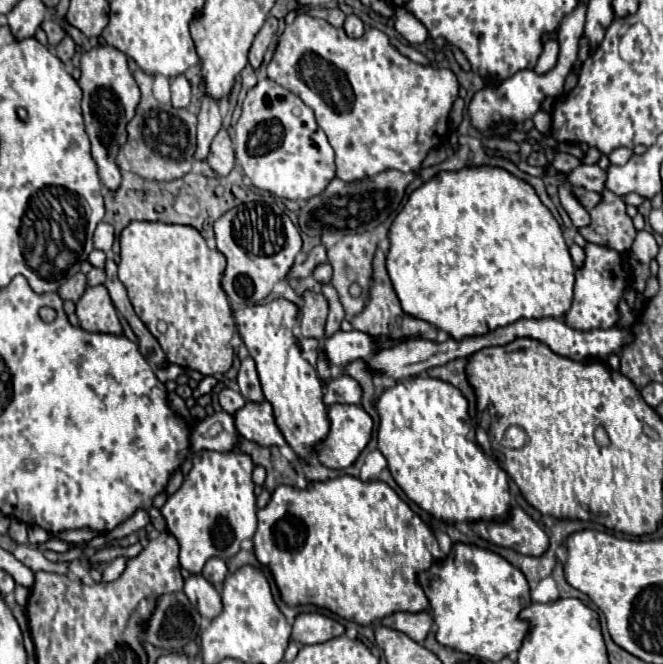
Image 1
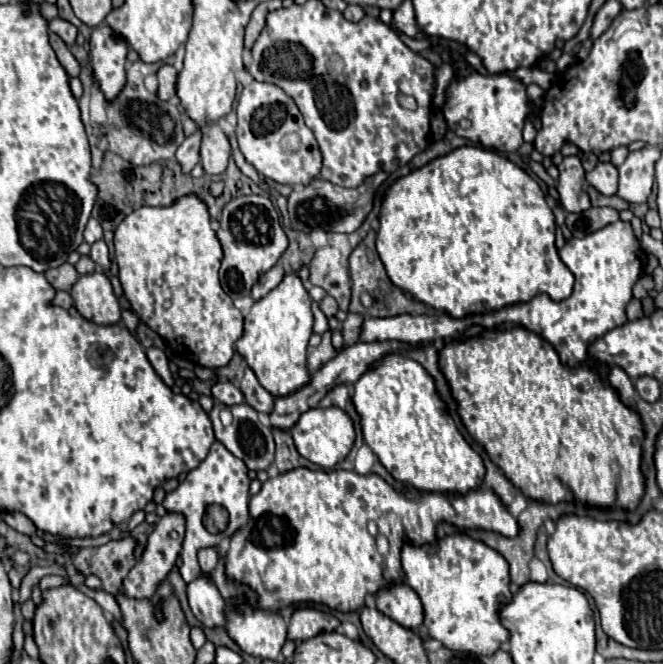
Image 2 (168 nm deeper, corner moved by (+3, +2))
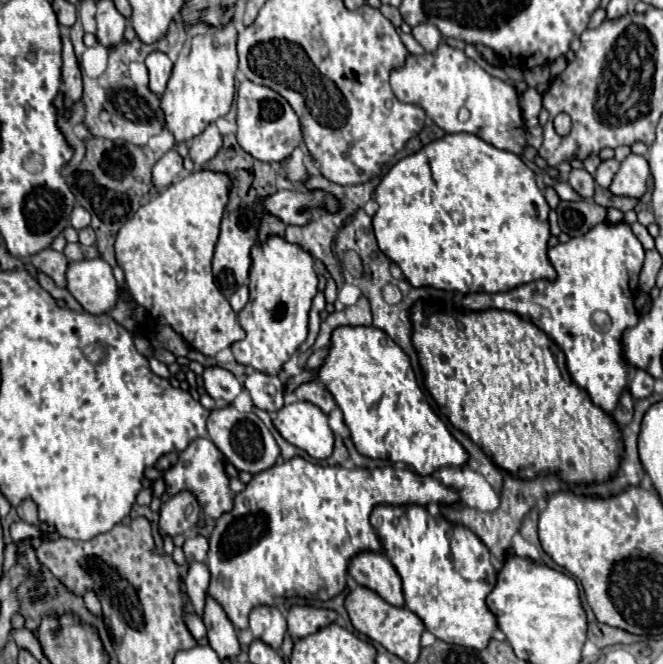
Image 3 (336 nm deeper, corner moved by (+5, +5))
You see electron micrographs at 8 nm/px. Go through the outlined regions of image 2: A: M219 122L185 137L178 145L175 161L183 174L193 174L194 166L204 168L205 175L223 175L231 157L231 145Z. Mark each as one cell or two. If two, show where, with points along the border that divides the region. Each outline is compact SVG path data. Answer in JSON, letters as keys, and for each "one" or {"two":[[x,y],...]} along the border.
{"A":{"two":[[202,130],[198,148],[199,166]]}}

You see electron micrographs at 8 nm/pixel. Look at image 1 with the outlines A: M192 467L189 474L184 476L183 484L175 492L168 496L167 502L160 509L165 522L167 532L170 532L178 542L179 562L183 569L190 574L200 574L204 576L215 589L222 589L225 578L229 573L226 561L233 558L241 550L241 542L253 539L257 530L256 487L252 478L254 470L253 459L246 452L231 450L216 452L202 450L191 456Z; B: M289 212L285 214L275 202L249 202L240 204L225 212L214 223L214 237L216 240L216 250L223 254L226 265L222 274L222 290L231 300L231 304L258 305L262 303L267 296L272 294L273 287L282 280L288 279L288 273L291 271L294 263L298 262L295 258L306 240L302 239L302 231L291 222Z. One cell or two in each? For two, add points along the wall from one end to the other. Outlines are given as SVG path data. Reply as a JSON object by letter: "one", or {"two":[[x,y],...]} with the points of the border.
{"A":{"two":[[225,561],[221,557],[212,557],[203,566],[202,572]]},"B":"one"}

